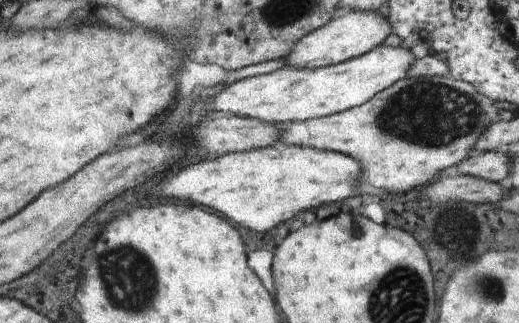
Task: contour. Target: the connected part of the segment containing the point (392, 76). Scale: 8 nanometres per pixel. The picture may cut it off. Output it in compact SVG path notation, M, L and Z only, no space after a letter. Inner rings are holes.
M381 44L358 58L329 67L297 69L285 64L270 74L236 81L217 97L206 100L206 103L213 111L229 112L237 117L282 127L285 123L324 118L363 105L379 92L404 79L414 60L415 56L410 50Z

